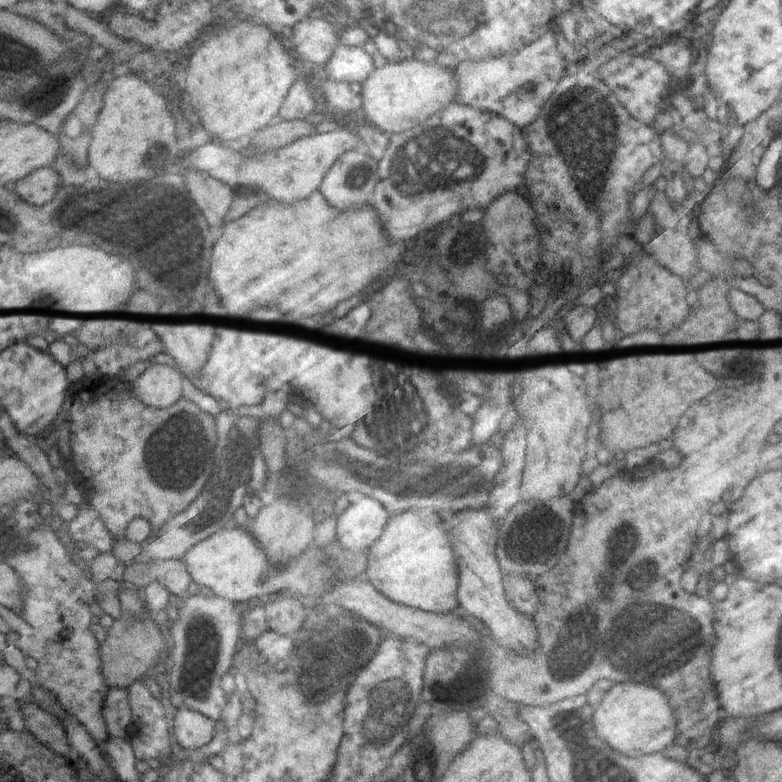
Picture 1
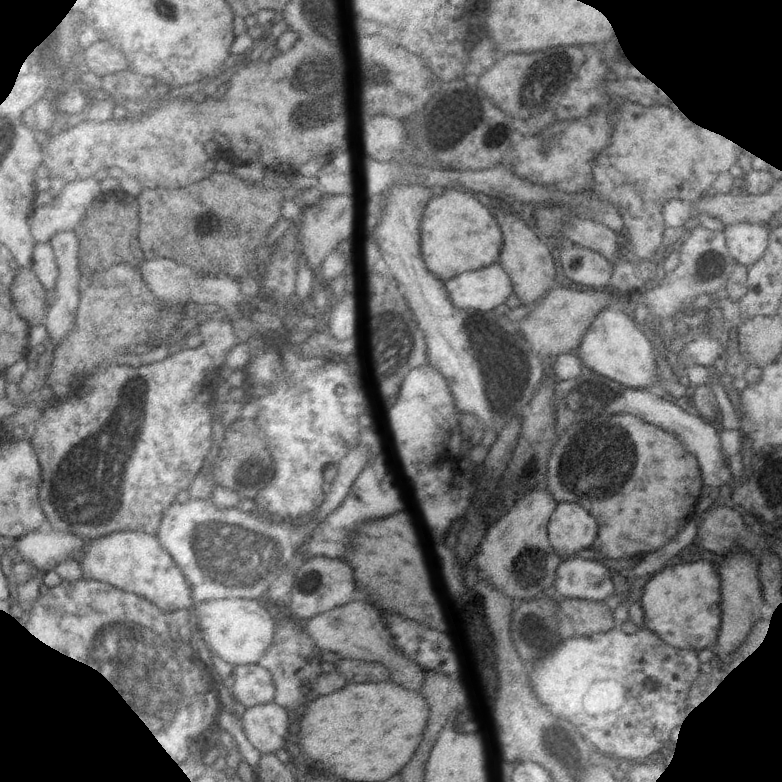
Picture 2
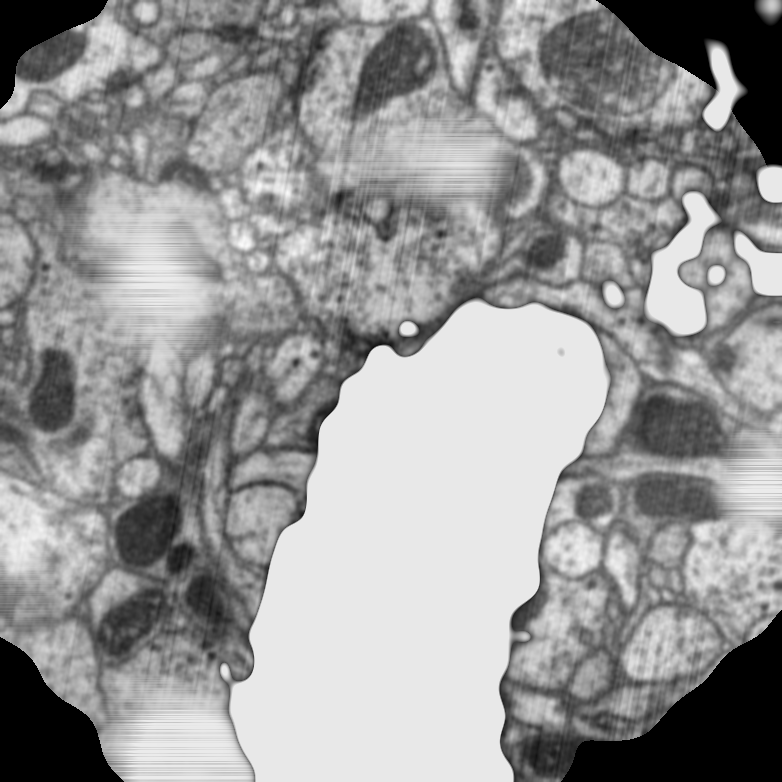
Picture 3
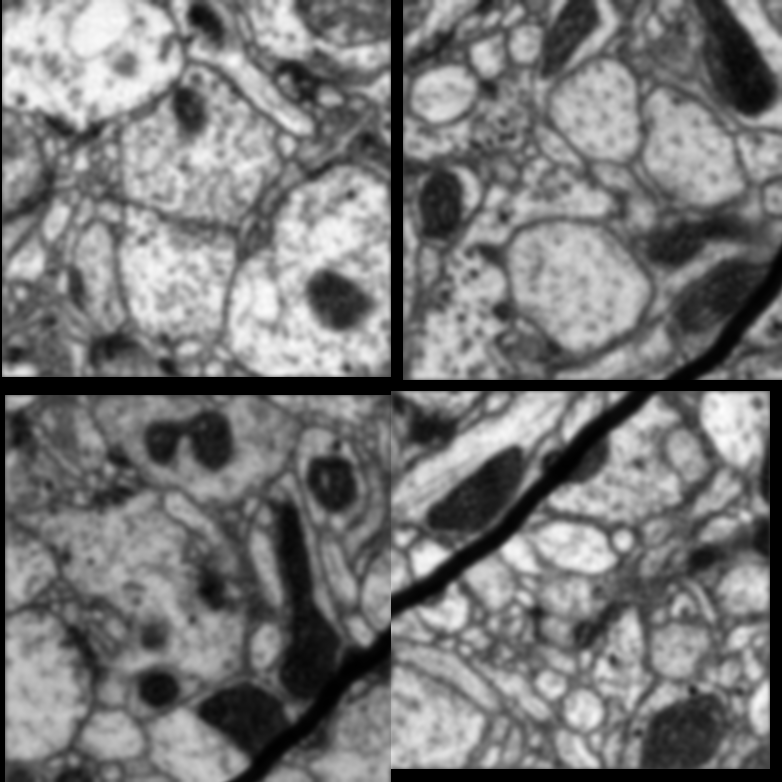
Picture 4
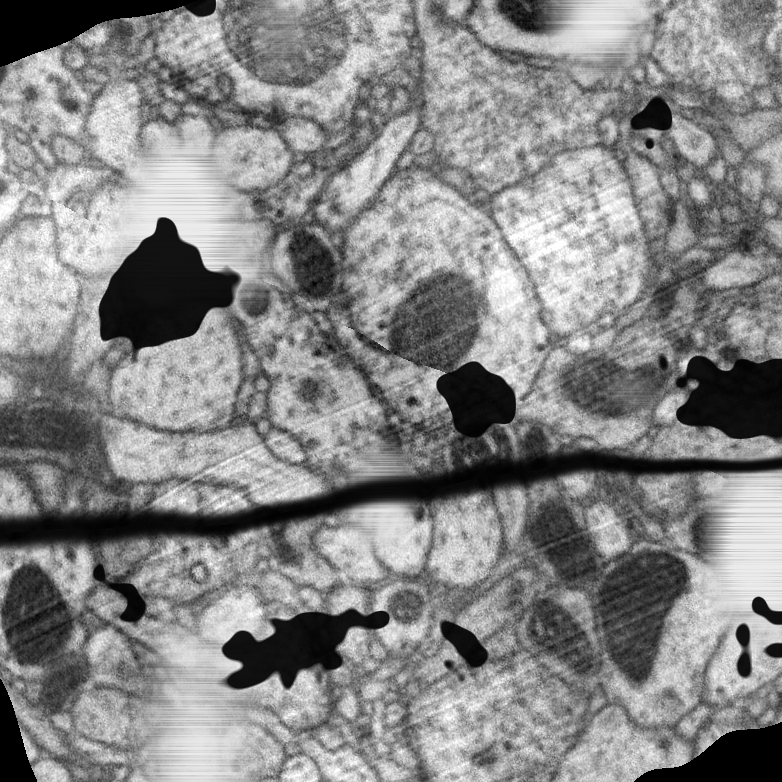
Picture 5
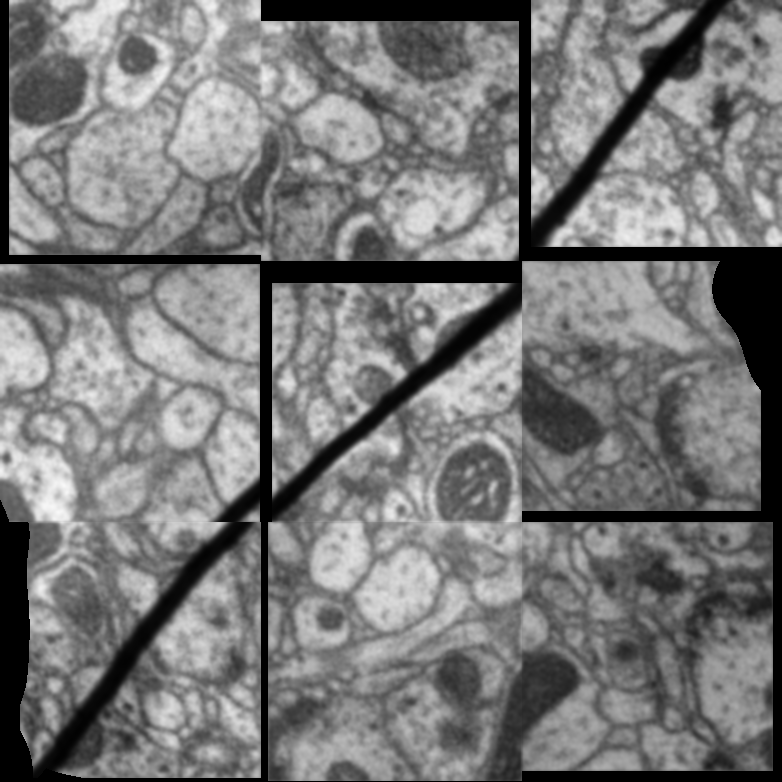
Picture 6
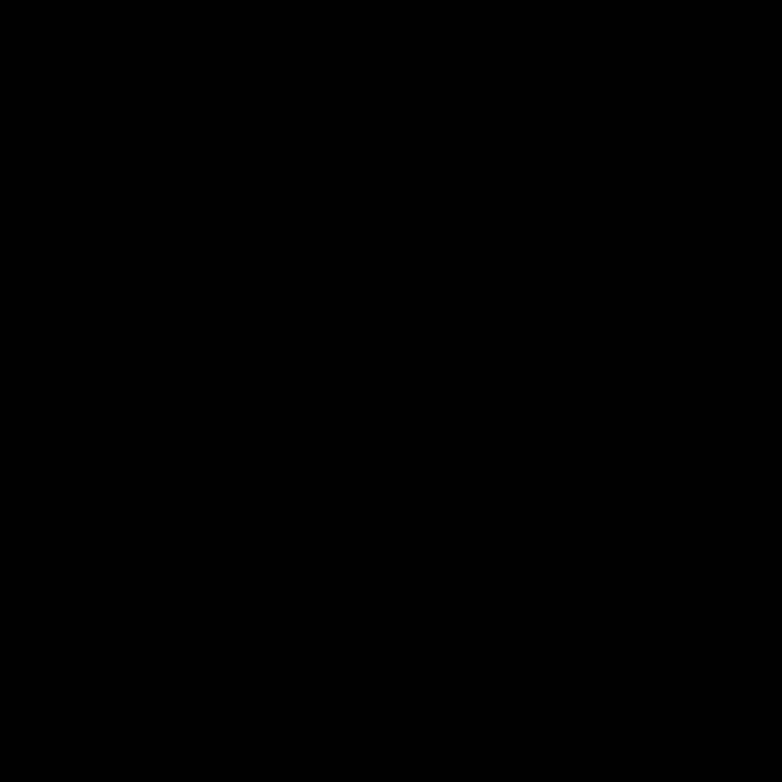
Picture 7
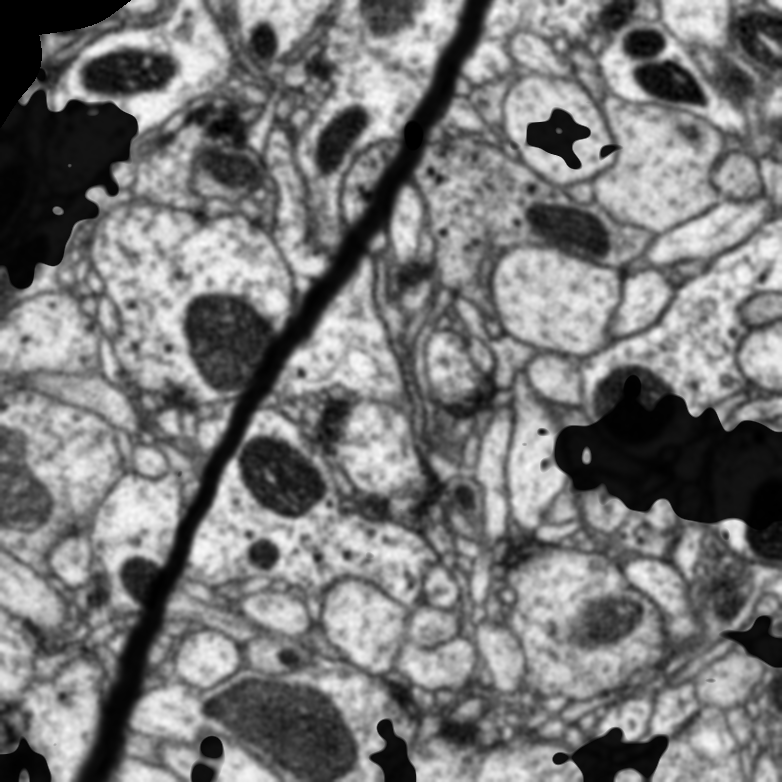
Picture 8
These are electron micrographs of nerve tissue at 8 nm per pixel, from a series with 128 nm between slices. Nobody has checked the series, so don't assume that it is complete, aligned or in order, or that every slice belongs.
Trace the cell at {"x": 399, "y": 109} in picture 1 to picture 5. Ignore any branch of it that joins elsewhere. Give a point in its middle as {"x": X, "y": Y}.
{"x": 250, "y": 159}

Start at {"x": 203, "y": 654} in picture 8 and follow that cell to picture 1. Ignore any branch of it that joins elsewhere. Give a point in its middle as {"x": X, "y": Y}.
{"x": 519, "y": 594}

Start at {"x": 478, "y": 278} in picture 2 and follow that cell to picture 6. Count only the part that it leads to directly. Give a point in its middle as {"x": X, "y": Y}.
{"x": 343, "y": 553}

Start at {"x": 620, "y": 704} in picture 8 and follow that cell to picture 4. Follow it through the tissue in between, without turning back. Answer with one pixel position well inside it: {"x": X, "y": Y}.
{"x": 584, "y": 711}

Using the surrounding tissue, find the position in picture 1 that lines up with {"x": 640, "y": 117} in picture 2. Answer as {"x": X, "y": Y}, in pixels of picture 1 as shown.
{"x": 337, "y": 772}

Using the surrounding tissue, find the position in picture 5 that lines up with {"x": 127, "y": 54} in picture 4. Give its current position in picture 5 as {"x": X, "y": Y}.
{"x": 528, "y": 1}

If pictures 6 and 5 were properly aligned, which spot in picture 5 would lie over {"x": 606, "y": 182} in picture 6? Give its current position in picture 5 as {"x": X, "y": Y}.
{"x": 549, "y": 161}

